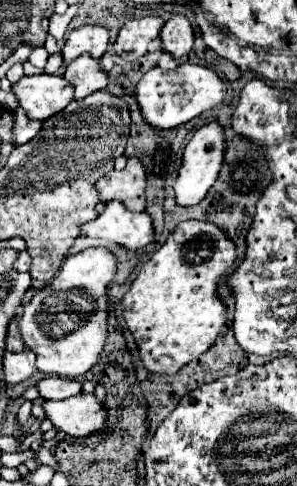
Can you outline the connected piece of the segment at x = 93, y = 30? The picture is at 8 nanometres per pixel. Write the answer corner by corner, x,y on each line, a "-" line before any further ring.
84,25
68,33
62,49
64,65
72,63
76,57
88,53
94,59
100,59
108,47
108,31
98,25

